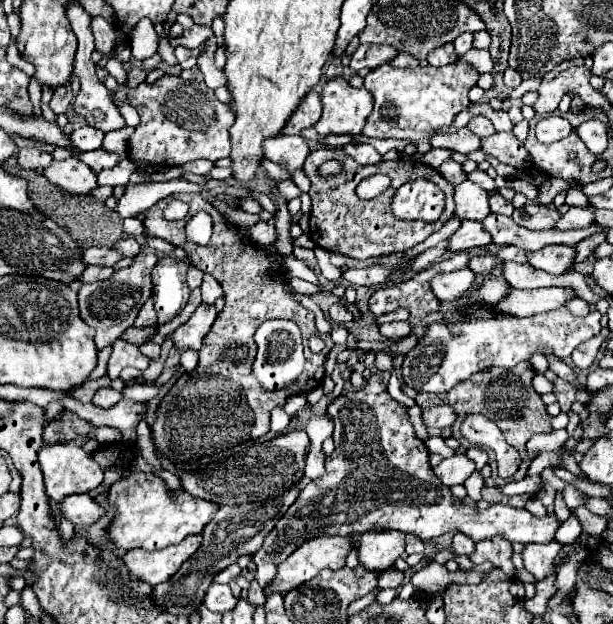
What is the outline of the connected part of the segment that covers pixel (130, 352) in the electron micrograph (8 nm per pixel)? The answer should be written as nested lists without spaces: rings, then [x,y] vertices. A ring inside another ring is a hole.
[[[115,340],[113,352],[109,358],[109,366],[107,366],[107,376],[115,380],[115,378],[119,378],[121,370],[127,366],[133,366],[137,370],[145,370],[149,366],[149,358],[143,356],[137,346],[133,346],[125,340]]]

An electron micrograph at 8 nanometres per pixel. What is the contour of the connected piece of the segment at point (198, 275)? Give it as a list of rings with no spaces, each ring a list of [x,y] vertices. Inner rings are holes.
[[[190,265],[187,272],[187,282],[191,290],[201,286],[203,275],[204,273],[201,270]]]

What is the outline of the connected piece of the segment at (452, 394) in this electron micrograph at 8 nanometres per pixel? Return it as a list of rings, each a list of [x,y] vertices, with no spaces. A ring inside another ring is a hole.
[[[521,362],[517,364],[513,370],[501,370],[501,368],[493,368],[493,370],[485,370],[485,372],[477,372],[473,374],[471,378],[467,378],[465,382],[459,382],[457,386],[453,386],[449,392],[445,394],[417,394],[415,396],[415,402],[427,410],[427,408],[433,408],[433,406],[453,406],[457,410],[457,422],[453,424],[453,436],[461,442],[461,446],[469,446],[467,440],[459,438],[459,424],[469,416],[469,414],[483,414],[487,418],[491,418],[499,430],[503,432],[505,440],[519,450],[521,454],[521,470],[519,474],[515,476],[515,480],[523,480],[527,476],[527,468],[533,460],[533,456],[529,458],[529,452],[525,448],[527,440],[533,436],[533,434],[541,434],[541,432],[551,432],[551,418],[545,410],[545,404],[541,402],[541,396],[533,390],[531,386],[531,380],[535,376],[535,370],[529,362]]]

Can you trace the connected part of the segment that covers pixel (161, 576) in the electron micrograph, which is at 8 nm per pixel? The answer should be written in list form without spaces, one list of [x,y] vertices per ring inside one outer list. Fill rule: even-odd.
[[[195,534],[187,536],[181,544],[167,546],[163,550],[149,552],[143,548],[133,548],[123,556],[123,562],[129,566],[129,570],[133,570],[137,578],[155,586],[167,582],[181,568],[181,564],[187,562],[199,550],[201,542],[203,536]]]

